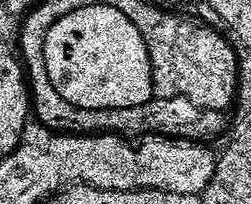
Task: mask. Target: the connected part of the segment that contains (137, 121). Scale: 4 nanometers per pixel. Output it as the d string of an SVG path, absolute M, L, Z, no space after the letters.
M43 57L36 59L35 65L26 67L25 81L29 87L29 102L39 102L39 112L35 118L47 118L48 131L55 134L101 134L122 132L127 136L140 134L166 134L169 138L188 138L191 142L214 143L214 138L227 126L227 114L222 110L207 110L184 98L152 97L150 102L137 104L133 108L81 108L69 104L49 80L45 72Z

